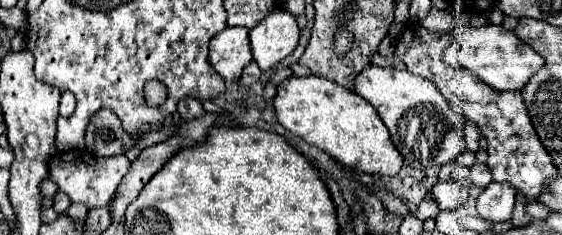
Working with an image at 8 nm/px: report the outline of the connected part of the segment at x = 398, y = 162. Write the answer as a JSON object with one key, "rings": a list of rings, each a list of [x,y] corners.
{"rings":[[[306,76],[288,78],[278,86],[274,98],[278,122],[308,144],[336,158],[340,164],[366,174],[396,176],[402,168],[402,156],[394,148],[388,128],[378,118],[376,110],[356,92],[346,90],[326,78]]]}

